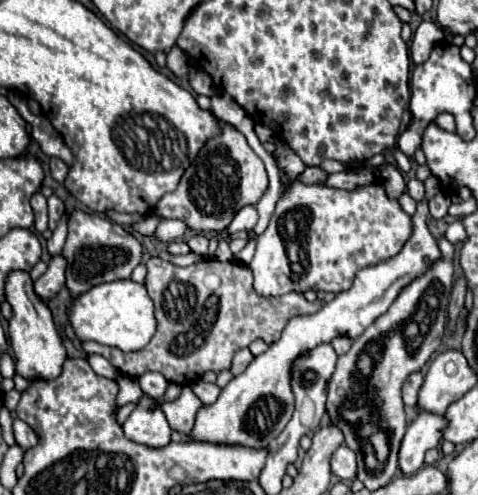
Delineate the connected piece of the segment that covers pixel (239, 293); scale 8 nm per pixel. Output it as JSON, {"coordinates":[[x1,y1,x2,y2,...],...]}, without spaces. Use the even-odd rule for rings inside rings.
{"coordinates":[[152,256,146,262,146,290,148,296,154,302,154,316,158,322,156,334,154,338,146,344,146,348,138,350,138,352,122,352,118,348,112,346,104,346,98,342,82,342,86,354,100,354,104,356,114,368,118,368,122,374,130,374,130,376,142,376,148,370,160,372,168,382,174,384,182,384,182,386,190,386,194,384,194,380,200,380,200,376,208,370,212,372,220,372,220,370,228,370,232,356,240,350,246,348,250,342,254,342,256,338,262,338,266,344,274,344,282,330,286,328,288,320,294,316,306,316,306,314,316,314,322,308,322,302,308,302,302,294,298,292,288,292,282,294,278,298,264,298,258,296,254,292,252,286,252,272,248,266,236,264,236,262,220,262,216,258,210,260,200,260,188,268,180,268,174,266,168,260,162,260,158,256]]}

